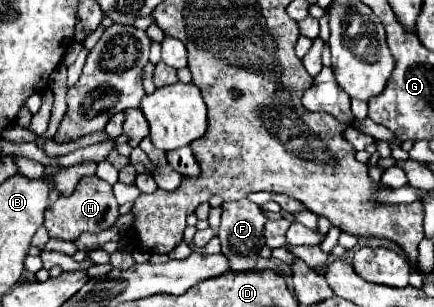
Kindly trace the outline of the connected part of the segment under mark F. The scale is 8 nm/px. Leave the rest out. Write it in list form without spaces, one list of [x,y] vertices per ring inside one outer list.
[[[240,199],[240,201],[230,201],[230,203],[222,203],[222,223],[218,229],[218,239],[222,245],[222,255],[228,259],[228,265],[232,271],[242,273],[242,271],[254,271],[256,269],[256,261],[260,257],[260,249],[266,245],[264,243],[264,223],[268,221],[268,217],[262,213],[262,209],[248,201],[248,199]]]

